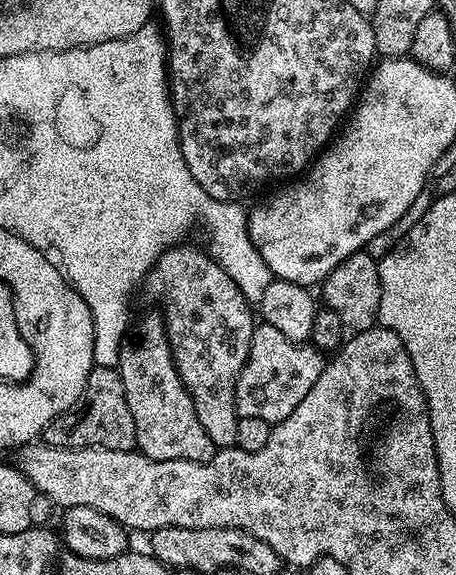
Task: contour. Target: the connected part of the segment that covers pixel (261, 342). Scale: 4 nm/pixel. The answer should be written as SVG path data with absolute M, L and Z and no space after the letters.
M266 324L256 325L249 356L241 368L241 376L237 380L237 412L240 418L258 416L261 420L272 424L285 420L305 396L309 396L309 388L317 384L325 365L324 351L316 350L310 344L300 345L289 340L285 332L277 332L277 328Z

